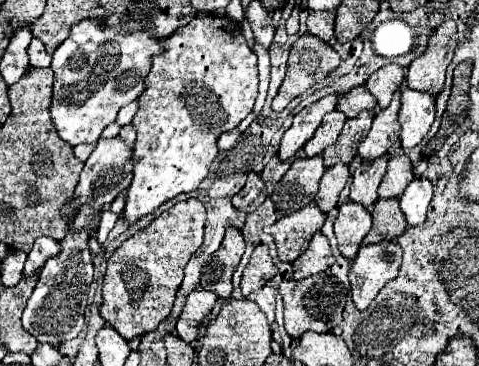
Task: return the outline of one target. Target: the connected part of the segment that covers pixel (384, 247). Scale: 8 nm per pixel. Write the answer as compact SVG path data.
M382 241L376 245L362 245L354 257L348 277L352 299L358 309L366 309L376 293L398 275L402 251L398 243Z

